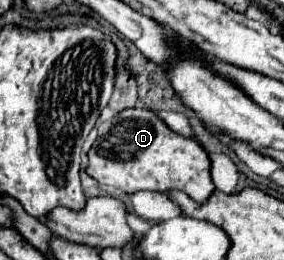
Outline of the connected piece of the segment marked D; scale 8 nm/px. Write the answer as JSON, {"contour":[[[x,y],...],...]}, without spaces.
{"contour":[[[128,108],[118,112],[112,120],[102,122],[98,126],[98,138],[88,152],[88,160],[88,176],[98,180],[98,184],[116,186],[126,194],[138,190],[182,190],[192,200],[204,202],[214,192],[206,150],[196,140],[170,130],[152,110]]]}

